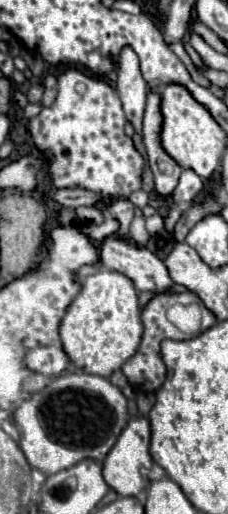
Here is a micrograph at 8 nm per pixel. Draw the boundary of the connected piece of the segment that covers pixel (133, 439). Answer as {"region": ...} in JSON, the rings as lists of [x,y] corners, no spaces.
{"region":[[[143,416],[133,418],[127,424],[127,428],[121,432],[121,436],[117,438],[107,458],[103,460],[103,480],[119,496],[137,496],[141,490],[147,488],[147,480],[141,476],[141,468],[153,466],[153,460],[149,454],[149,442],[151,442],[151,428],[149,428],[147,418]]]}

